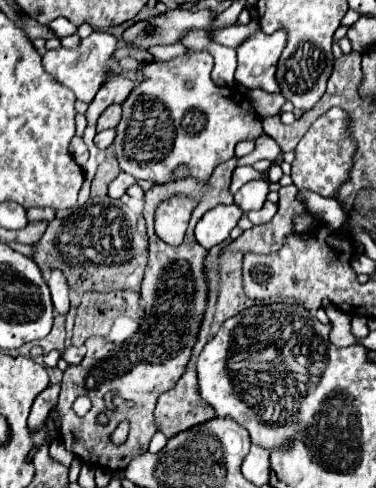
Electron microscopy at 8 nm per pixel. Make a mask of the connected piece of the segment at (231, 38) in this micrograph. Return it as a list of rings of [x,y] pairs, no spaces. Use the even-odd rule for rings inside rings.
[[[252,20],[248,24],[238,24],[236,22],[232,26],[226,26],[226,28],[220,28],[220,30],[212,32],[212,42],[218,42],[218,44],[230,46],[230,48],[238,48],[244,40],[254,36],[258,30],[260,30],[260,26],[258,26],[256,20]]]

